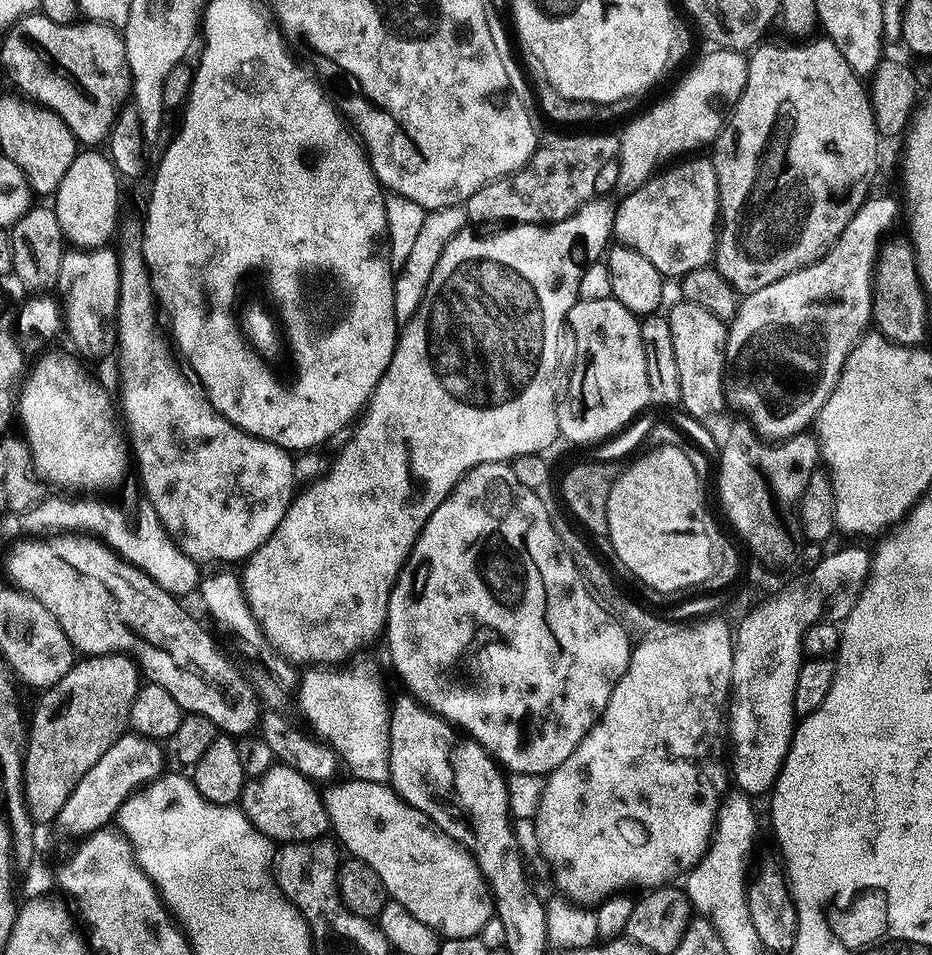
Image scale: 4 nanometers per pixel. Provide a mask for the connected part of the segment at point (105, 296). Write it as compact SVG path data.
M111 247L93 248L91 250L68 250L62 258L59 291L64 291L62 300L62 328L68 331L68 340L77 348L75 351L81 357L100 356L104 352L104 339L110 332L104 329L104 323L111 321L116 315L116 303L120 297L120 259L117 253L111 252Z

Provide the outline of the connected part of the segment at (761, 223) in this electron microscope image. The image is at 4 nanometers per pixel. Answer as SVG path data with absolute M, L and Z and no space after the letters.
M816 39L795 43L798 45L794 48L779 48L776 44L764 42L748 56L746 86L730 109L732 117L729 120L727 117L726 123L720 129L720 135L710 148L712 151L710 159L716 175L716 201L720 203L714 267L741 297L754 294L754 290L762 290L762 286L770 286L770 282L778 282L778 278L786 278L786 274L796 272L799 268L804 268L807 264L813 264L820 259L840 237L842 230L846 230L846 226L869 195L868 184L864 179L871 174L872 167L876 164L876 139L878 139L869 89L865 85L864 88L860 85L863 84L861 77L857 76L856 71L848 65L846 58L842 58L838 46L834 46L832 40Z

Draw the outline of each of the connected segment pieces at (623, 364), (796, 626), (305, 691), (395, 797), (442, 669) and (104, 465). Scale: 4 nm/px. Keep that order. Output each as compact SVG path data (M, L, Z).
M612 297L590 301L577 299L568 311L566 328L572 331L572 340L576 343L576 365L572 368L572 385L568 392L584 412L577 416L561 415L558 432L572 444L595 445L627 428L647 409L644 408L647 404L653 403L650 382L646 382L640 320Z
M800 575L802 576L796 577L794 582L754 605L747 616L737 623L734 634L732 686L728 708L728 732L731 742L730 774L735 787L745 795L754 798L758 794L767 795L771 791L784 763L796 725L796 715L793 710L794 689L798 670L804 661L804 635L814 623L819 621L826 608L825 597L812 576Z
M372 664L367 668L312 668L302 680L300 690L296 693L298 708L301 708L306 716L309 724L312 726L314 733L321 741L327 742L332 749L344 748L342 746L342 738L340 732L342 728L352 732L348 734L348 752L350 752L350 760L354 762L354 766L360 762L364 766L384 766L384 758L389 758L389 724L388 720L391 716L390 698L386 696L384 686L379 678L379 670Z
M346 778L341 784L336 783L329 783L325 787L329 788L323 789L322 792L328 823L331 831L333 833L336 831L335 839L341 845L344 843L352 851L349 853L355 859L372 867L374 874L382 878L384 889L388 891L391 899L406 906L406 910L410 910L414 918L426 922L426 926L439 932L441 937L450 939L479 937L487 929L489 918L494 915L494 901L472 853L431 823L422 822L418 809L409 806L387 783L379 784L353 778Z
M502 462L479 464L471 468L453 486L451 494L444 499L442 506L438 506L438 510L430 514L426 526L420 531L416 545L412 547L408 561L404 563L404 568L396 577L396 584L392 588L388 603L386 640L387 636L392 664L396 667L401 682L408 687L405 688L407 695L428 711L444 717L461 733L475 740L501 769L509 773L521 772L538 777L543 777L558 766L562 766L562 762L566 762L566 758L574 754L578 742L582 742L582 738L586 738L588 731L600 720L600 715L606 710L606 702L610 702L610 694L614 686L632 661L634 647L626 630L612 616L612 613L598 606L598 603L594 602L587 593L574 562L553 535L550 518L539 495L526 486L520 485L513 471Z
M48 352L33 366L32 373L23 377L18 388L20 424L24 427L22 439L30 457L31 471L37 481L45 480L56 490L64 484L72 488L106 488L120 479L124 451L128 446L114 411L113 397L111 400L104 393L103 386L88 377L83 366L79 364L81 361L75 355L72 356L67 356L64 352Z

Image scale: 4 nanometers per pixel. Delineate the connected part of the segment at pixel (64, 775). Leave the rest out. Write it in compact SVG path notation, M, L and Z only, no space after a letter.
M119 654L115 656L89 656L77 659L72 669L52 688L43 689L36 709L30 714L26 728L26 747L24 749L24 802L33 825L48 824L59 817L66 798L78 786L82 774L114 746L118 737L125 735L128 710L136 692L140 689L142 677L133 661Z

